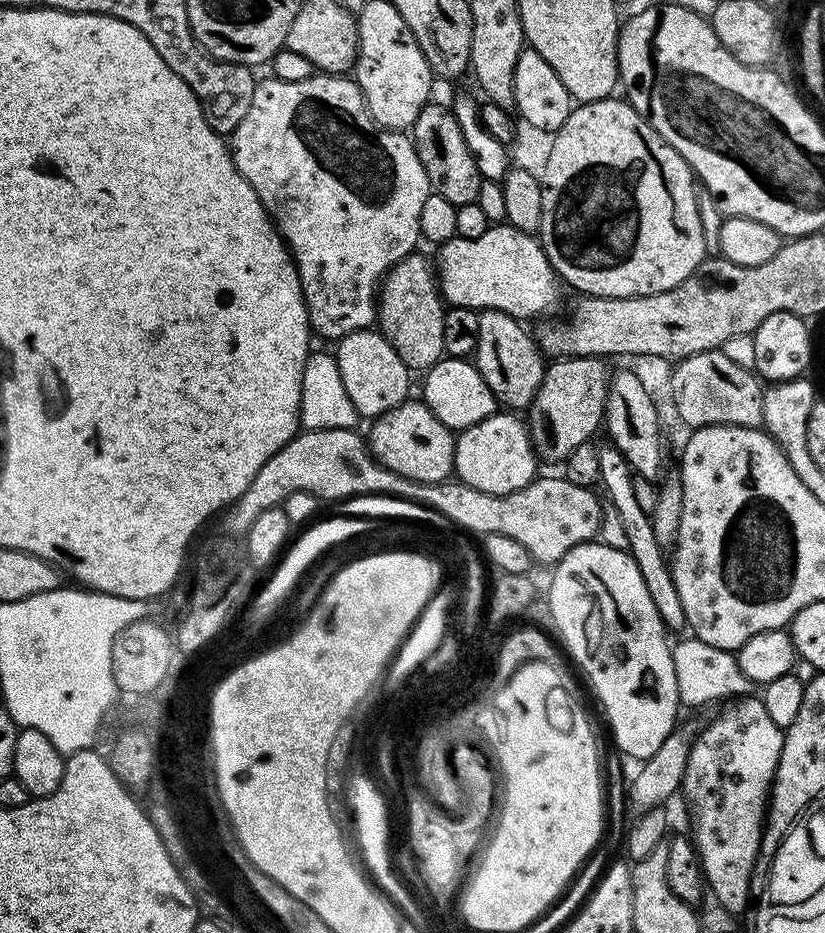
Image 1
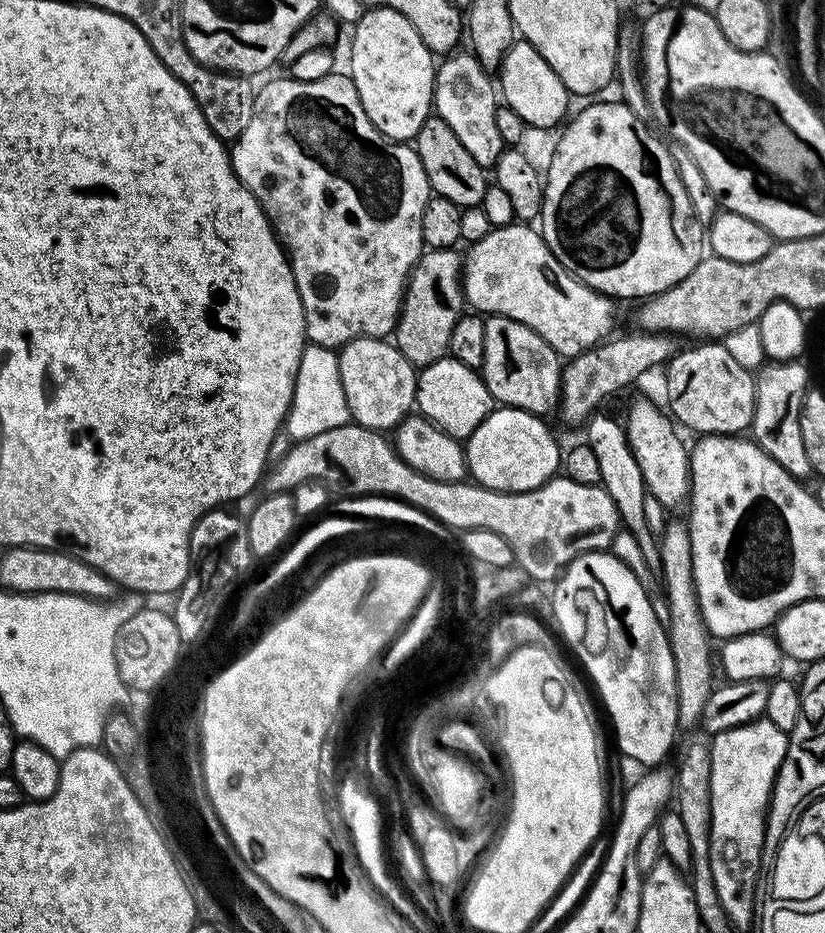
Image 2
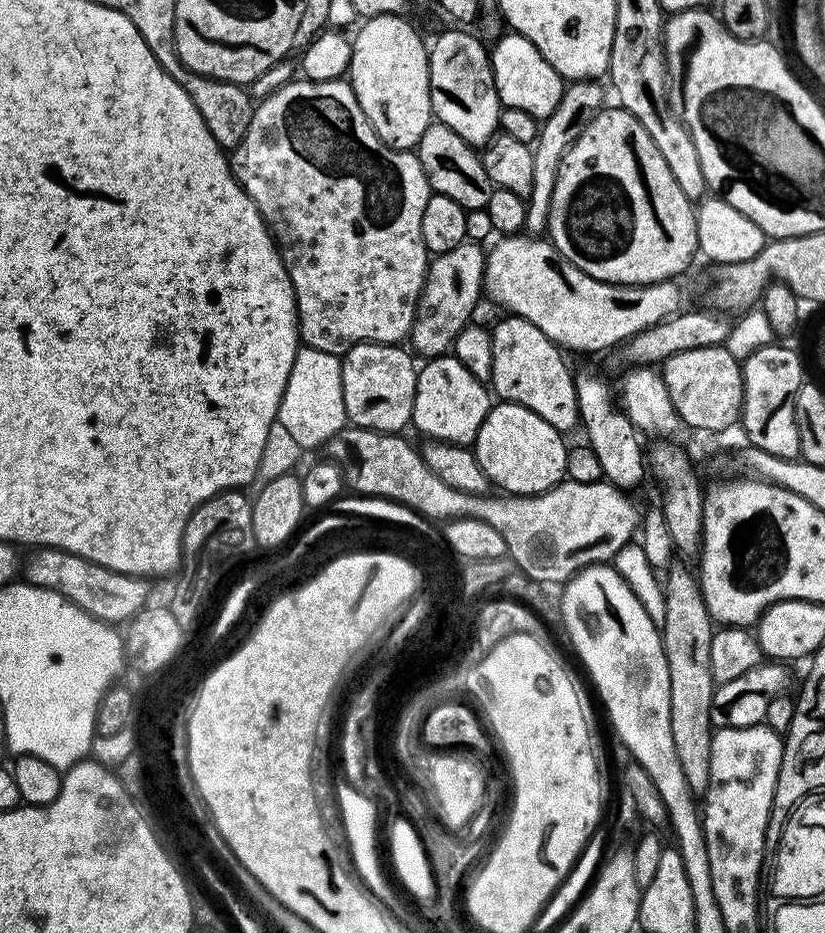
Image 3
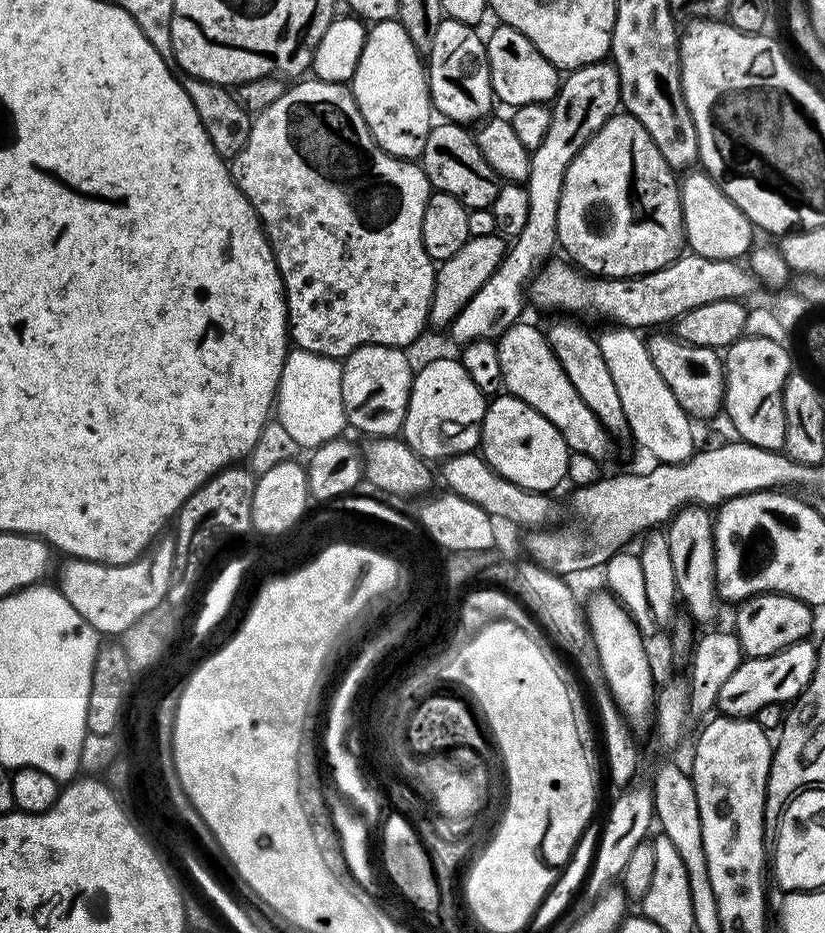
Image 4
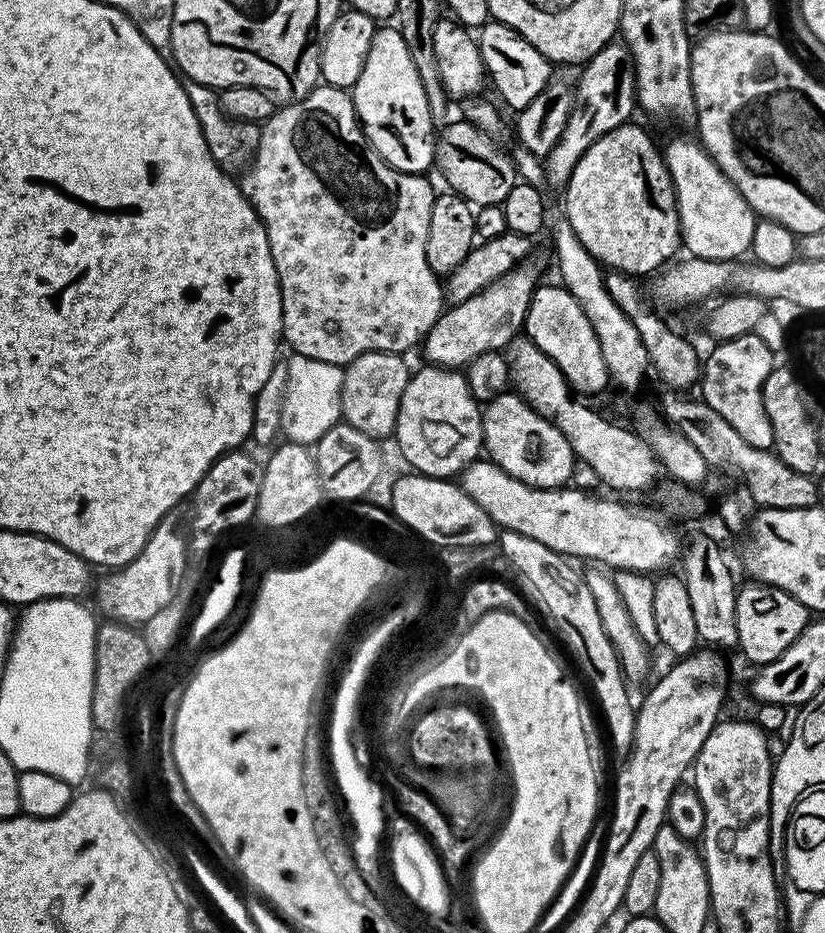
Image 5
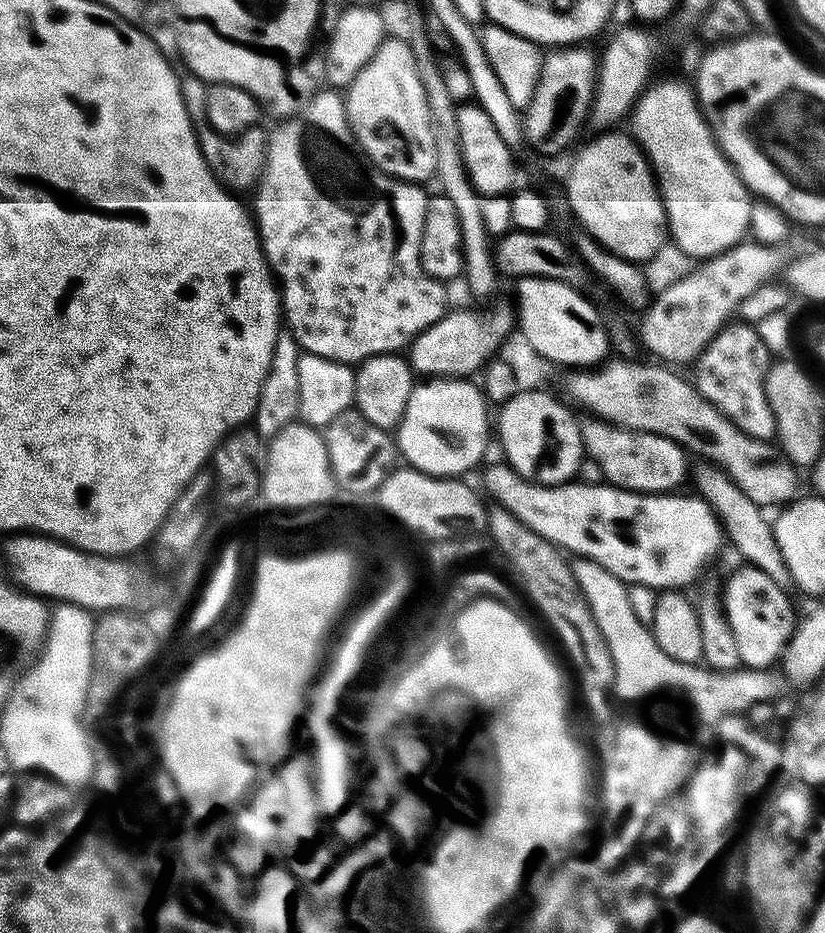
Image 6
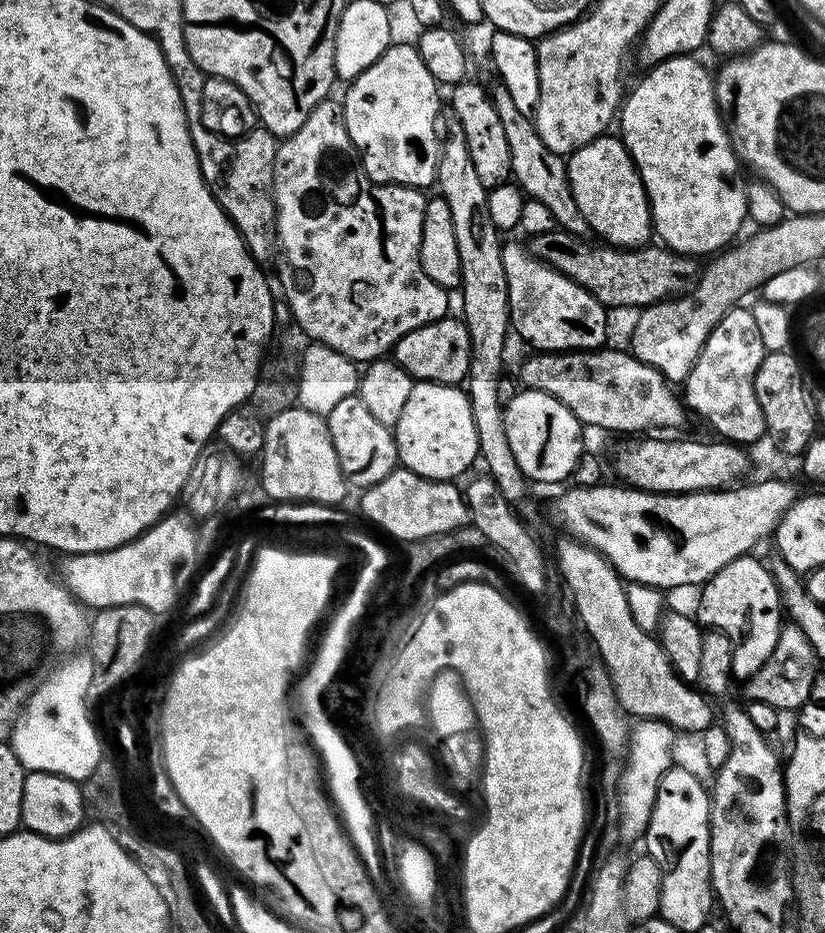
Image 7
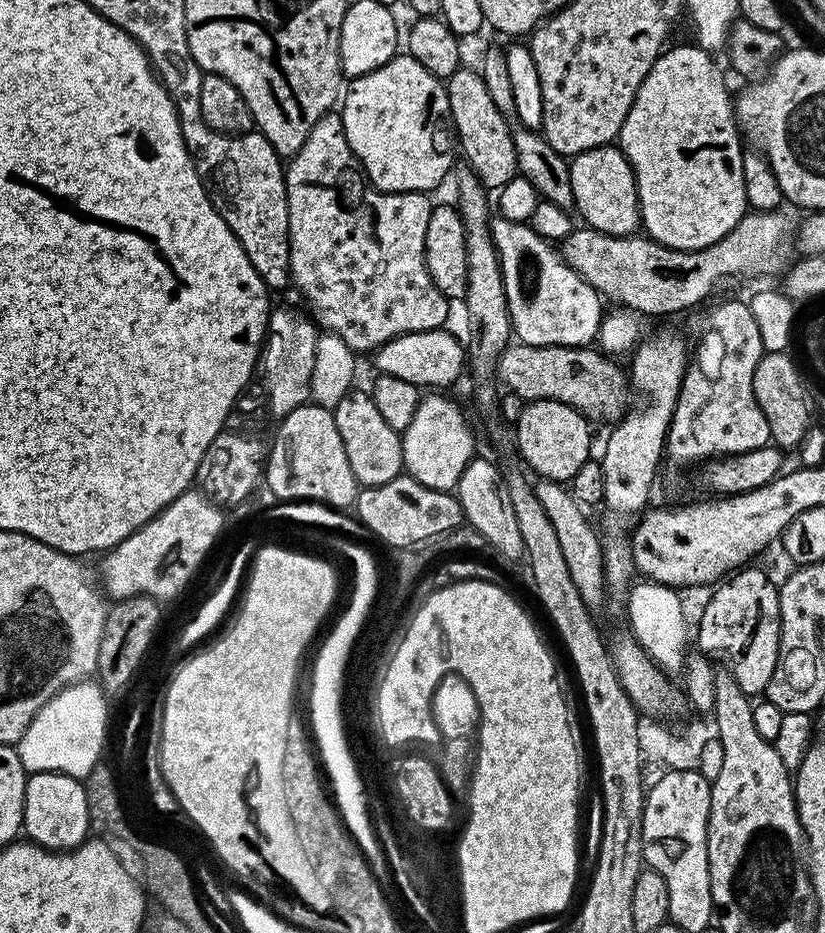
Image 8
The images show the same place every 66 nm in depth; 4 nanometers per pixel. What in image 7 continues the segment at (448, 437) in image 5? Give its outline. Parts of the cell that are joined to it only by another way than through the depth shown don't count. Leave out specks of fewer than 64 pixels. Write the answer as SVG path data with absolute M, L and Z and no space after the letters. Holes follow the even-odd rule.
M429 380L413 383L410 399L406 402L406 410L402 410L402 418L394 426L396 455L407 461L405 467L424 480L455 481L472 463L477 463L480 447L478 446L478 430L474 426L472 403L468 401L467 391L454 384L435 384Z

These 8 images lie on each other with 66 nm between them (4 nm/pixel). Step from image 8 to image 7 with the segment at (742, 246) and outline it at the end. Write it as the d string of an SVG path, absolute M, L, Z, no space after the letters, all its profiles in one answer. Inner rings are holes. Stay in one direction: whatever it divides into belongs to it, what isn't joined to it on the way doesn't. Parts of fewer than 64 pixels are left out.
M553 230L531 237L532 255L573 280L578 286L582 286L598 303L603 304L605 309L632 307L643 310L649 304L656 304L659 300L667 300L687 292L698 279L697 261L687 254L677 254L667 247L617 248L601 246L599 243L583 244L574 233L560 231Z

